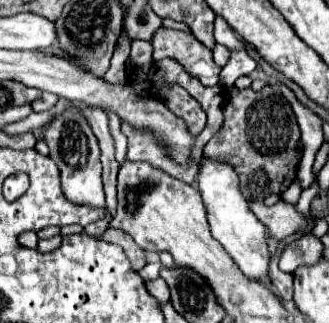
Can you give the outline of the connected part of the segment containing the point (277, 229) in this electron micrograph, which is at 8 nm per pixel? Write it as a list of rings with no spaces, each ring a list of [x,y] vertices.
[[[282,200],[274,206],[266,206],[262,202],[252,202],[250,210],[266,226],[268,236],[272,236],[276,240],[282,240],[306,226],[306,220],[296,212],[296,208]]]

